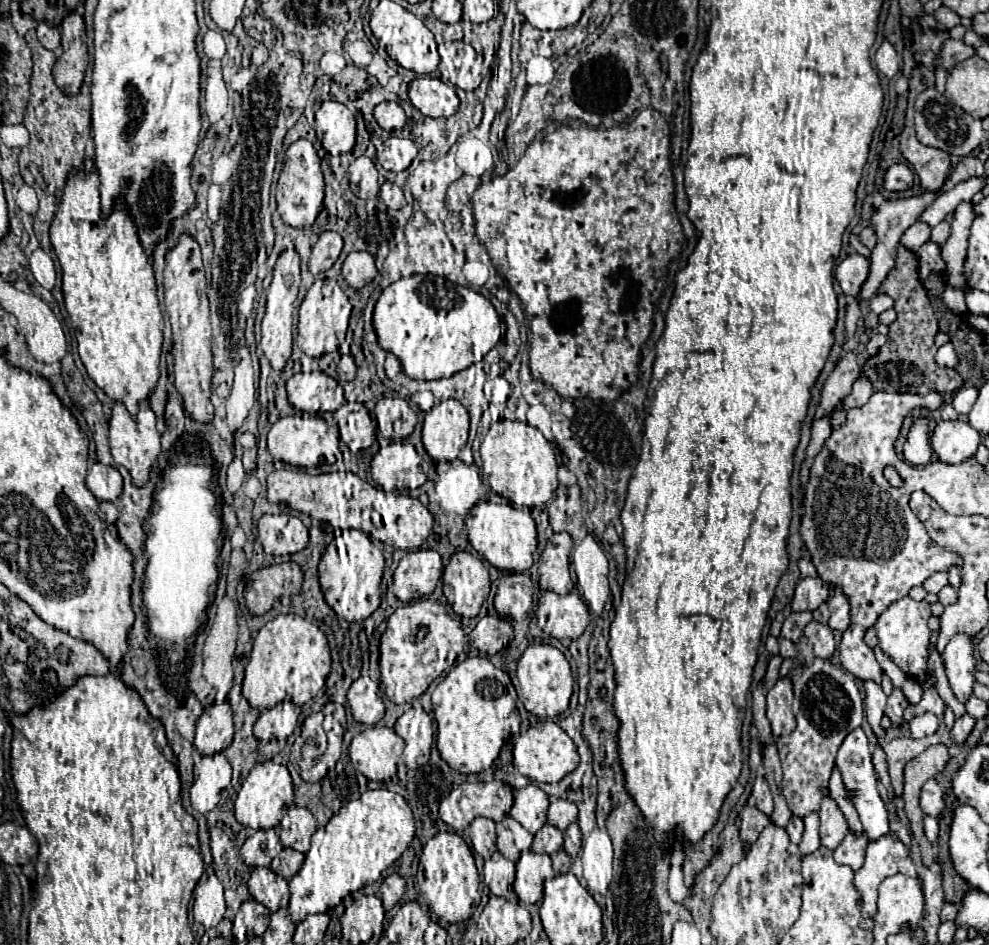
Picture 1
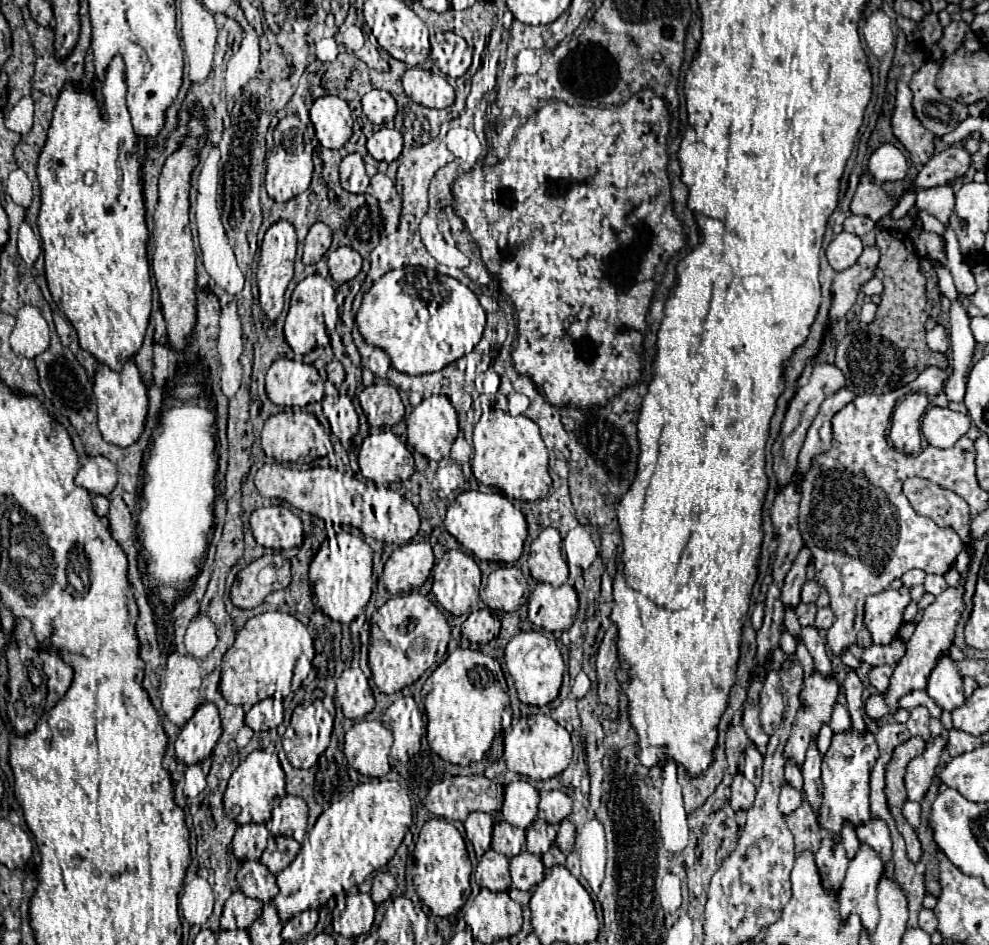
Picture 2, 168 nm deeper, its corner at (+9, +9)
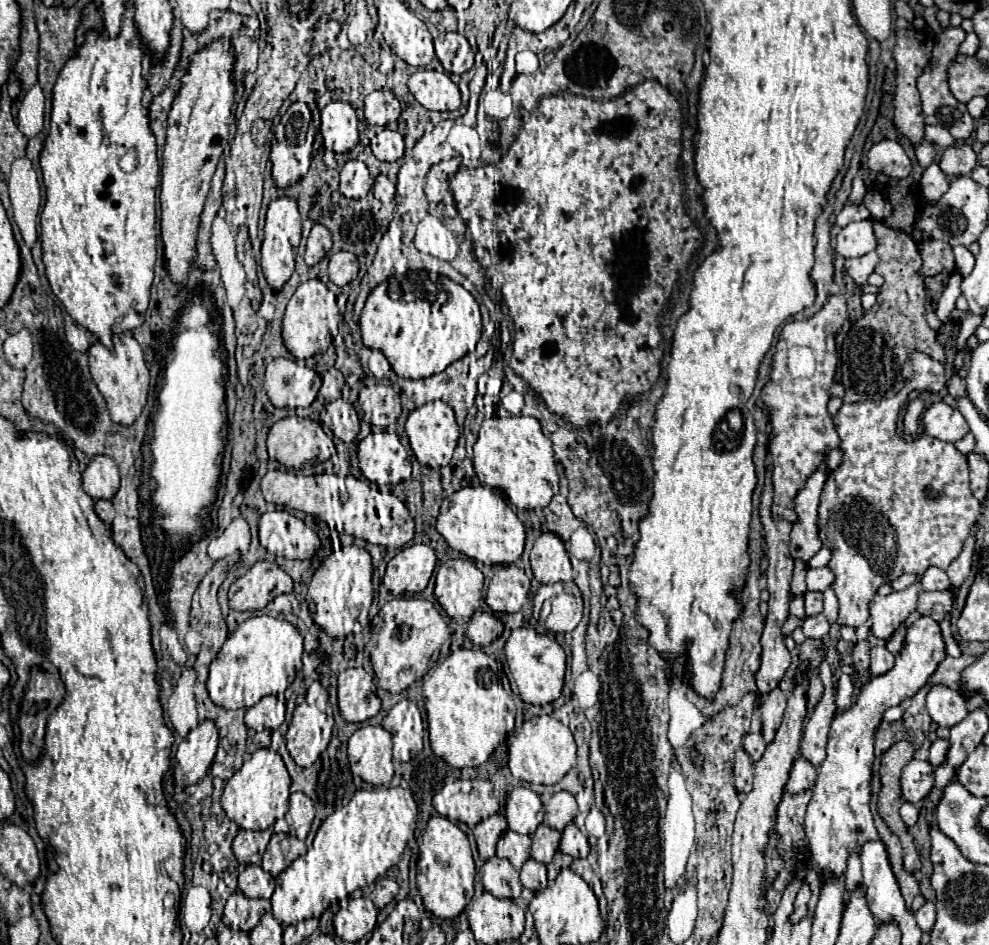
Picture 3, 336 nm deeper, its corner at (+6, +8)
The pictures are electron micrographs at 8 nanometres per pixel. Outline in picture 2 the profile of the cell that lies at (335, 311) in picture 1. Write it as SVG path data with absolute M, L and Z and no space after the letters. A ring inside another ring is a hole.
M317 273L305 277L295 287L295 291L291 295L291 307L289 307L289 313L285 319L285 339L297 355L305 355L311 349L331 343L329 333L336 333L336 324L340 318L339 300L344 300L349 294L348 283L344 283L340 289L335 290L327 279L323 279Z

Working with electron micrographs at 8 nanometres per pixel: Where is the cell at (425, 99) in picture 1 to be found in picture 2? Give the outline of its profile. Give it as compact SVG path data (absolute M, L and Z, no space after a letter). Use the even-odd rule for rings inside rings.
M413 67L403 75L403 89L409 99L423 107L445 109L453 105L455 91L441 75L433 71L425 71L421 67Z

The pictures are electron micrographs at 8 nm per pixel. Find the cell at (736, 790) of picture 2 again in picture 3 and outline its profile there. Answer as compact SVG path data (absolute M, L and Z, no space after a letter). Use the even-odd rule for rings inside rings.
M742 748L736 750L736 758L734 758L734 778L736 778L736 790L738 792L752 790L752 774L754 774L752 760L748 758L748 754Z

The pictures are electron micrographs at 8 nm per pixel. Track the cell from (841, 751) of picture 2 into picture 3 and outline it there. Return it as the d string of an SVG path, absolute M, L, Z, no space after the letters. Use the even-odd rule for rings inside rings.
M928 616L918 618L906 632L904 646L896 654L894 668L886 674L872 676L870 682L862 686L856 698L856 706L850 706L848 710L836 714L830 728L826 758L818 766L818 778L804 822L810 856L816 862L820 876L842 876L846 872L850 854L860 854L860 846L864 846L864 842L878 838L870 814L870 778L876 726L882 722L886 708L898 706L904 698L912 698L928 682L944 656L946 650L938 622L930 620Z

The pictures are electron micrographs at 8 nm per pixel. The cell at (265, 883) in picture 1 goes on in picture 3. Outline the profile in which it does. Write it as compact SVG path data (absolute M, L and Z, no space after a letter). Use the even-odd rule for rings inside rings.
M246 866L238 876L238 888L246 898L270 898L274 884L274 878L260 866Z

